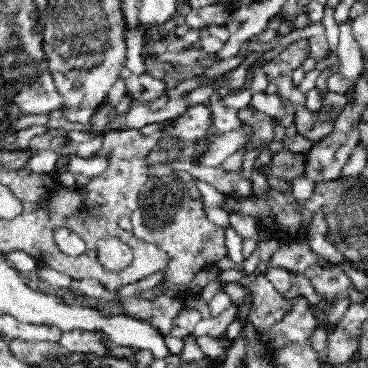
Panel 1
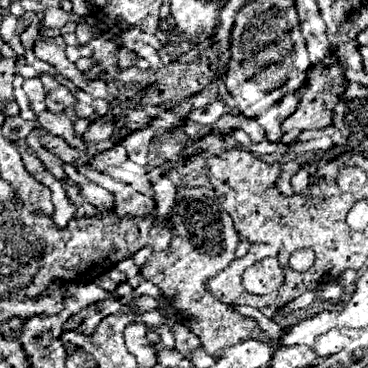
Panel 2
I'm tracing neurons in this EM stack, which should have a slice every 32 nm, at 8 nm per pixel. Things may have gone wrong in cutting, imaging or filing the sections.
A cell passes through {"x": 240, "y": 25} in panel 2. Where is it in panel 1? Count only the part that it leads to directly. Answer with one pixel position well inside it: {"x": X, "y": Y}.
{"x": 83, "y": 31}

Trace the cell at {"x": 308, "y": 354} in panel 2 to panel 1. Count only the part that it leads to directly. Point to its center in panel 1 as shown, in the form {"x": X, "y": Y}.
{"x": 89, "y": 341}

